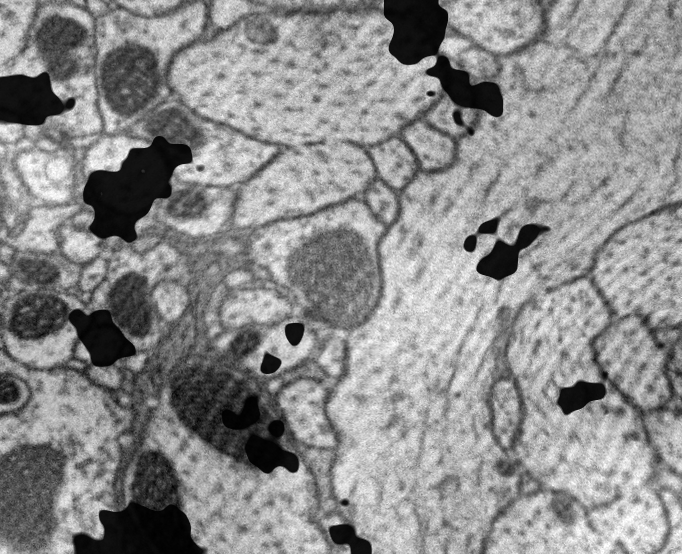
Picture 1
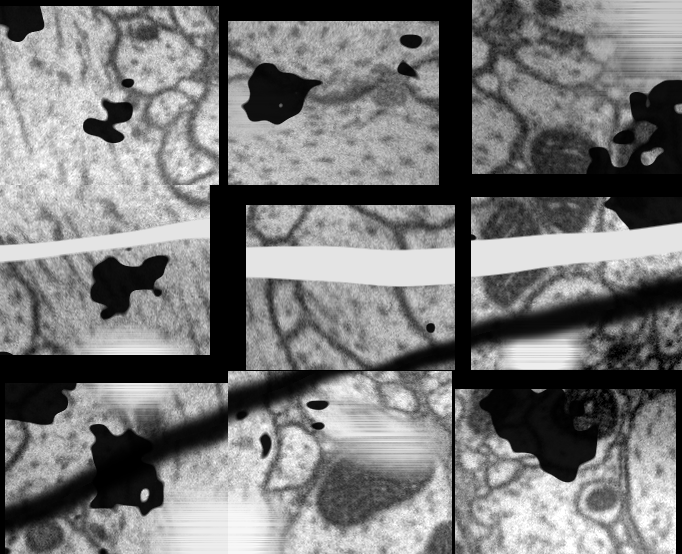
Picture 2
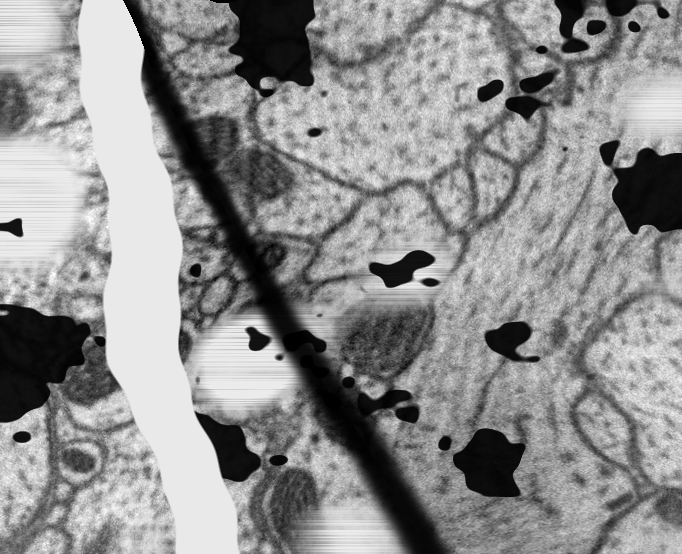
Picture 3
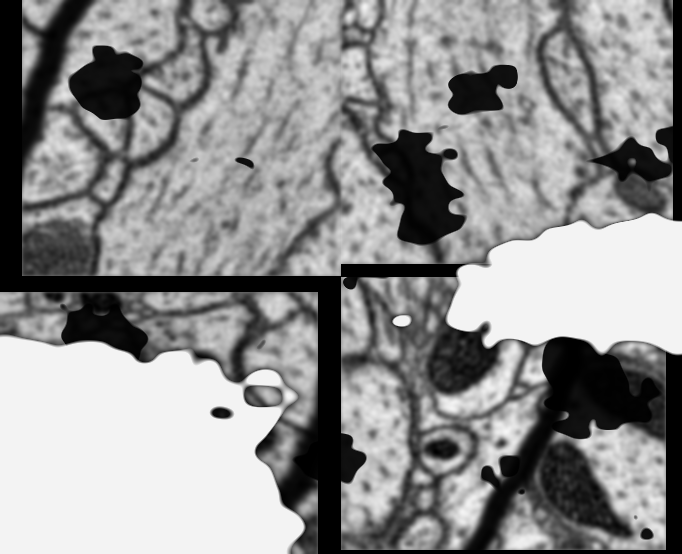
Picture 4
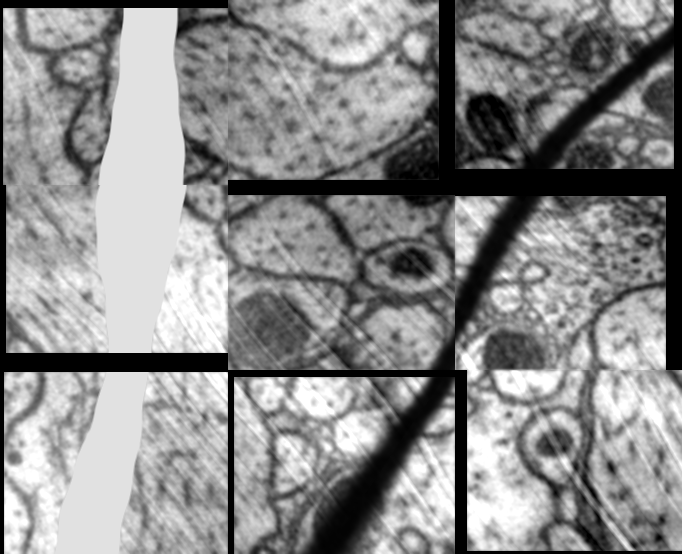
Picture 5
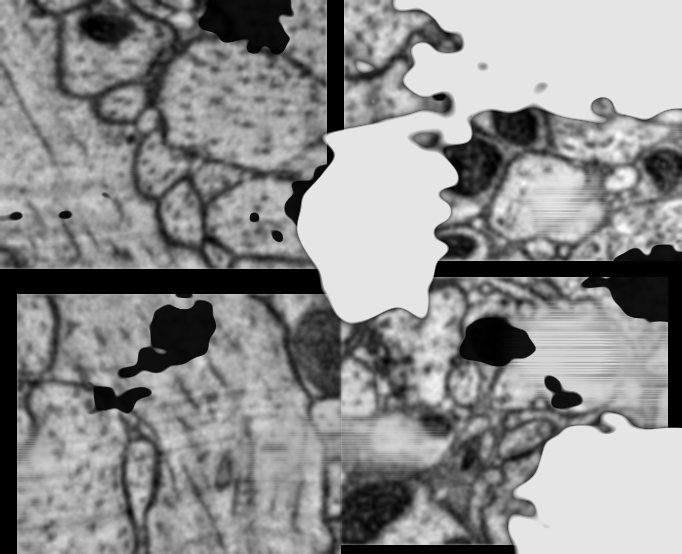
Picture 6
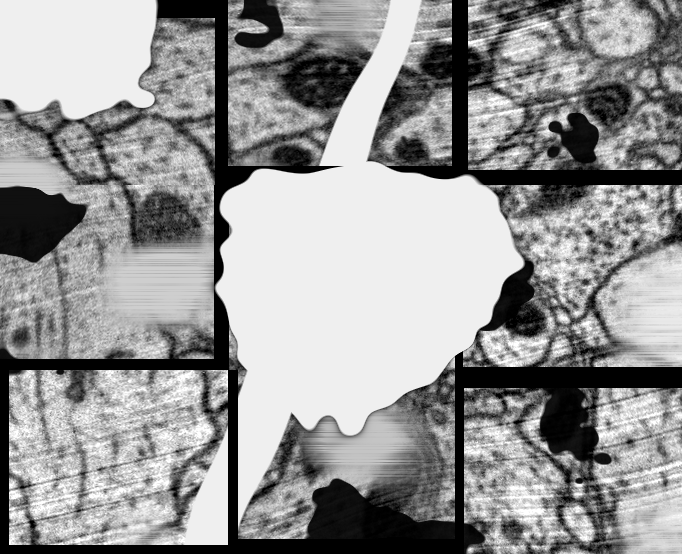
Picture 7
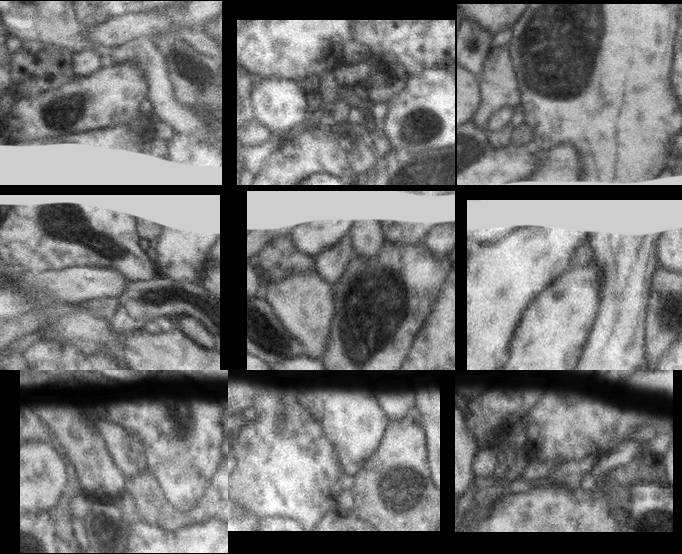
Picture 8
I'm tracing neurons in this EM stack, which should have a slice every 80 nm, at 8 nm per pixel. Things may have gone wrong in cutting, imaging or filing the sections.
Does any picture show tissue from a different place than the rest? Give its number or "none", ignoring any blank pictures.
8

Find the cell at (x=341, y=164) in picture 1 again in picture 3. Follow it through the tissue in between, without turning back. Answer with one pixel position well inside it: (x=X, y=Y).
(x=384, y=236)

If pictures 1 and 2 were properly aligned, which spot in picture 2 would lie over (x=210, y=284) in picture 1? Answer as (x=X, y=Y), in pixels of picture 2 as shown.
(x=411, y=382)

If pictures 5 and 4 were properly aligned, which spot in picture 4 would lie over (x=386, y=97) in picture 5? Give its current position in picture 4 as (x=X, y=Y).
(x=308, y=374)

